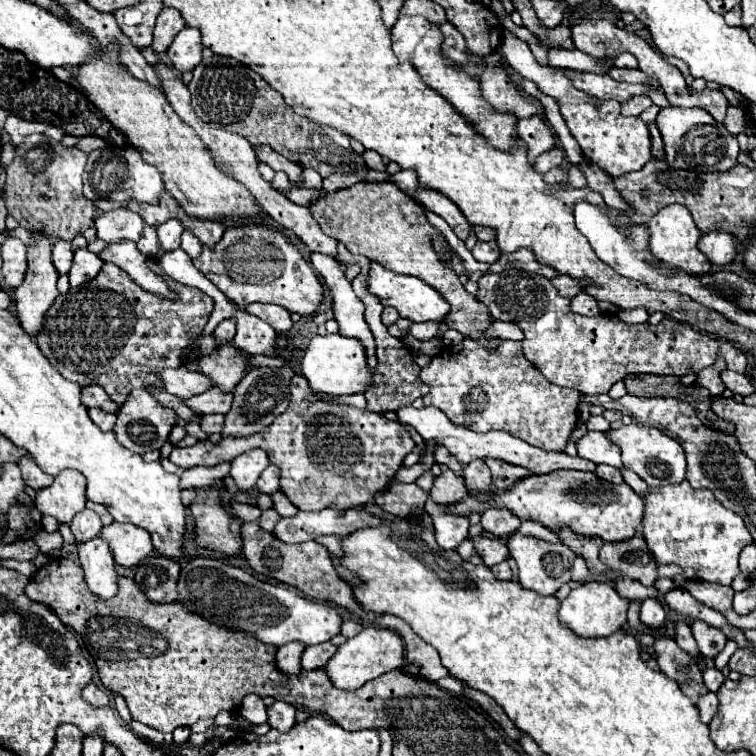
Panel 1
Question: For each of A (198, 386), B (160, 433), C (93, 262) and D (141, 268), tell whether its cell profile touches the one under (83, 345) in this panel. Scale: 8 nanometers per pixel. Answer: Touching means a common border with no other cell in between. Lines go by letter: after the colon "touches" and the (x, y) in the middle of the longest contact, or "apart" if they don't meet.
A: touches (164, 368)
B: touches (129, 393)
C: touches (89, 280)
D: touches (144, 288)

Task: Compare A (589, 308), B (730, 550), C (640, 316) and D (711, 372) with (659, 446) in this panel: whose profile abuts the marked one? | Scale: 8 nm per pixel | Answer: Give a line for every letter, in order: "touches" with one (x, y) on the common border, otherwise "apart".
A: apart
B: touches (666, 484)
C: apart
D: apart

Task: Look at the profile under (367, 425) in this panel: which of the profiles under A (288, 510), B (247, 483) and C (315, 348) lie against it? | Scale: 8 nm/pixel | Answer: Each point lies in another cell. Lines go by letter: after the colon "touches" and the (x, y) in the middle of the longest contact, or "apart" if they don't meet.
A: touches (289, 499)
B: touches (254, 448)
C: touches (307, 383)

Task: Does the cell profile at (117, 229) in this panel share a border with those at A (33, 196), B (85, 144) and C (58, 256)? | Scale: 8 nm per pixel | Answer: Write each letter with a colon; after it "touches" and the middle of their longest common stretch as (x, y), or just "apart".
A: touches (94, 224)
B: apart
C: apart

